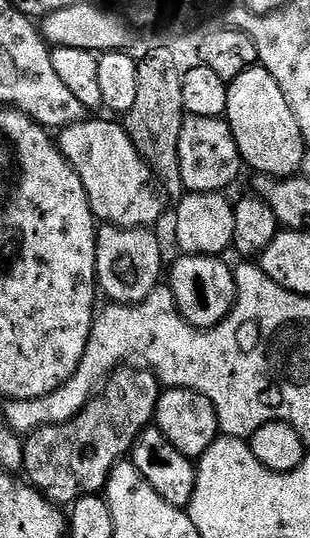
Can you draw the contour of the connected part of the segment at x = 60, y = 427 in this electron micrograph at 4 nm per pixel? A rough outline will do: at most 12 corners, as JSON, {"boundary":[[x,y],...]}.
{"boundary":[[117,368],[74,419],[27,434],[23,472],[68,507],[153,424],[161,383]]}

